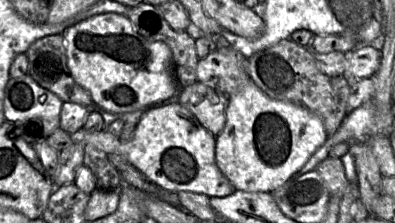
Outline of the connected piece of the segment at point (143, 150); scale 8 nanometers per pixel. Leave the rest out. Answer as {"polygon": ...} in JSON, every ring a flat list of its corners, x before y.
{"polygon":[[176,101,149,109,136,124,133,137,127,143,121,143,118,137,110,134,105,129,96,132,88,132,82,129,78,136,72,137,82,143,94,145,107,155,120,154,124,156,127,162,140,171,147,179,167,191,175,193,188,191,204,194,208,197,225,197,236,191,216,164,216,136,203,127,187,108]]}

